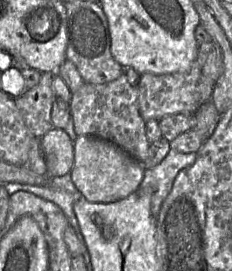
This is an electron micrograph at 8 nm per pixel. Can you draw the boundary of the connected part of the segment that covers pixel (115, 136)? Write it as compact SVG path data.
M125 70L116 80L104 84L85 82L72 93L70 102L71 117L77 136L96 136L118 145L138 162L144 164L147 159L150 143L146 137L146 121L141 117L138 106L138 88L129 84Z

